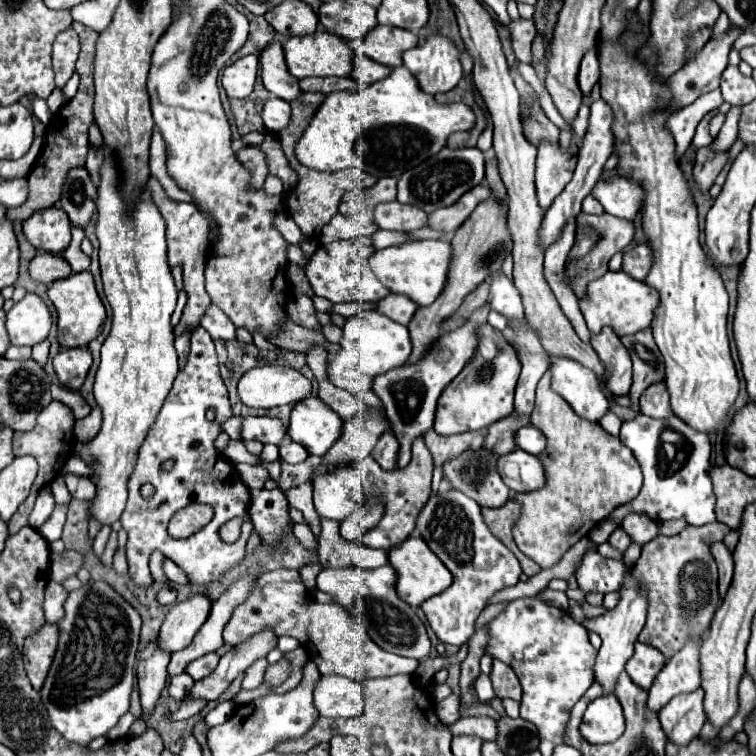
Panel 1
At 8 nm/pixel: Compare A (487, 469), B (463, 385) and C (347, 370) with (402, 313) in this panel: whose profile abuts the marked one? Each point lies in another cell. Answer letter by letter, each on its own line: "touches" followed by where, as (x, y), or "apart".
A: apart
B: apart
C: touches (390, 317)

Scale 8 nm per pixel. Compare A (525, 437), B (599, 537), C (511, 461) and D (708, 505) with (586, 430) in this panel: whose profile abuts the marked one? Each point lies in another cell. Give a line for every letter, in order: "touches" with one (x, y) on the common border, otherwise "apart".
A: touches (543, 435)
B: touches (596, 525)
C: touches (543, 486)
D: touches (640, 470)

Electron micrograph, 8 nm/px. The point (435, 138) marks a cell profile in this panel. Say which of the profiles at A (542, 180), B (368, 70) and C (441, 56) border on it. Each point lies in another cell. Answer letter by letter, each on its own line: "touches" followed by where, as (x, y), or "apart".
A: apart
B: touches (376, 81)
C: touches (417, 80)

